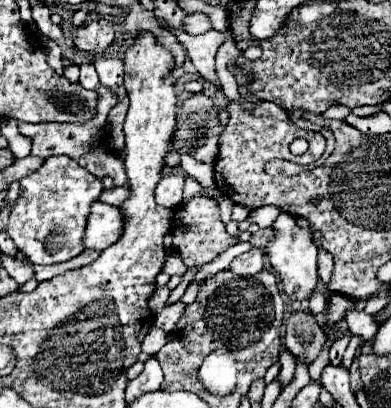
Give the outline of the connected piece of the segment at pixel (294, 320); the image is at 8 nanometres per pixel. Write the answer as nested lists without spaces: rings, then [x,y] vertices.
[[[296,311],[288,315],[284,341],[296,357],[312,363],[326,343],[326,333],[318,327],[316,319],[304,319],[304,311]]]

